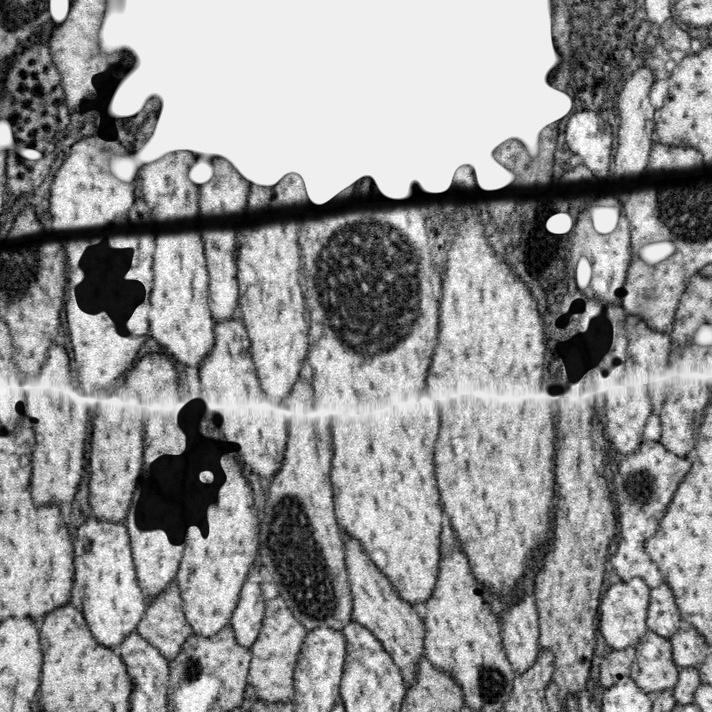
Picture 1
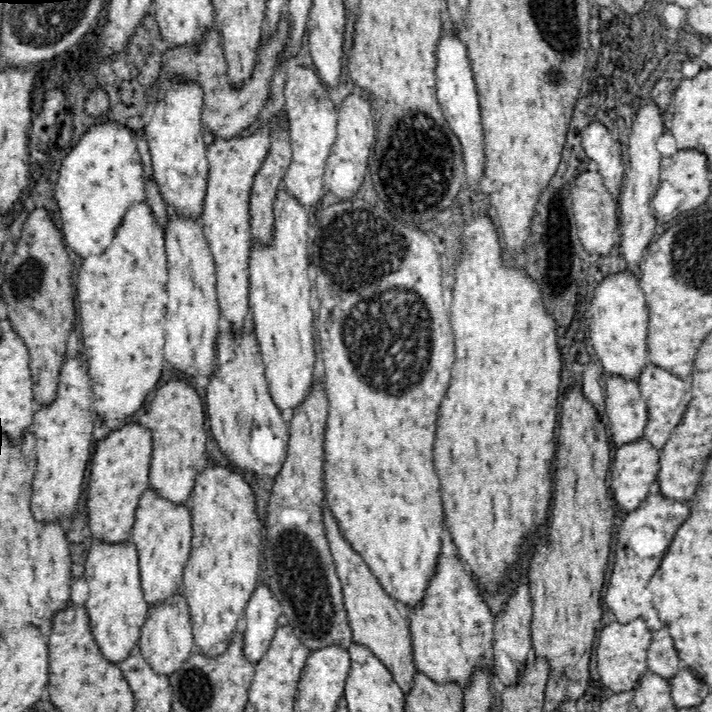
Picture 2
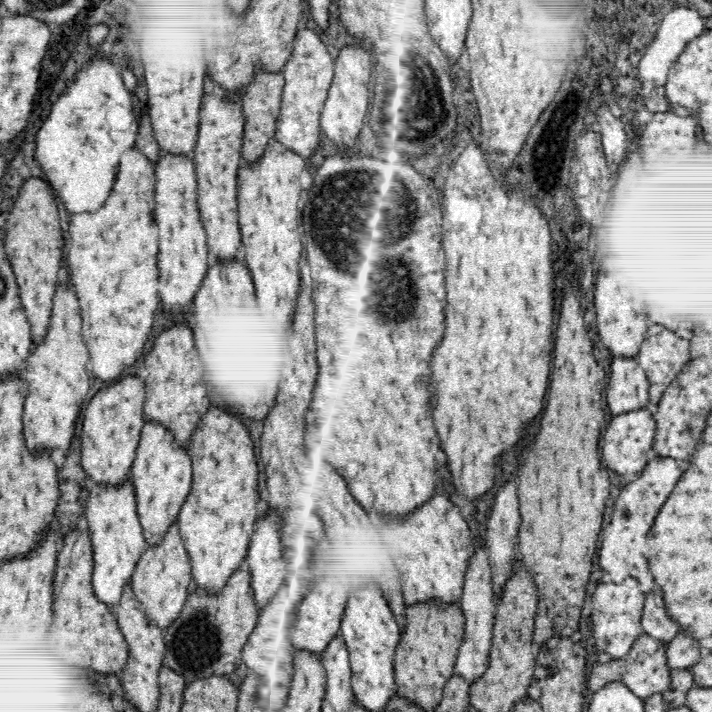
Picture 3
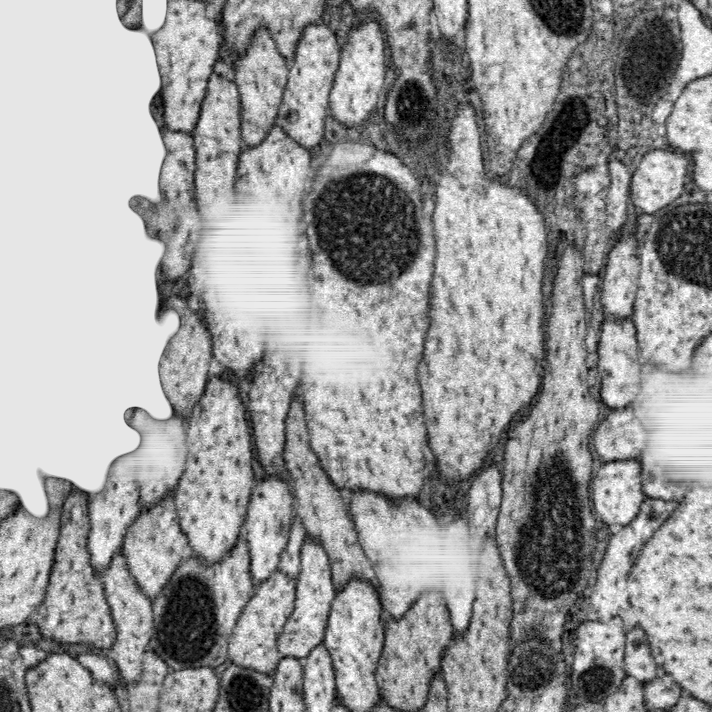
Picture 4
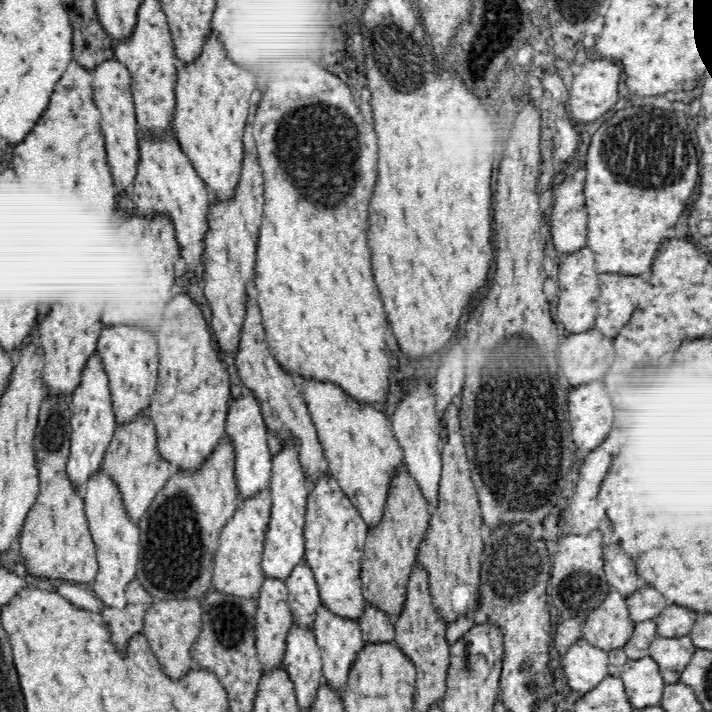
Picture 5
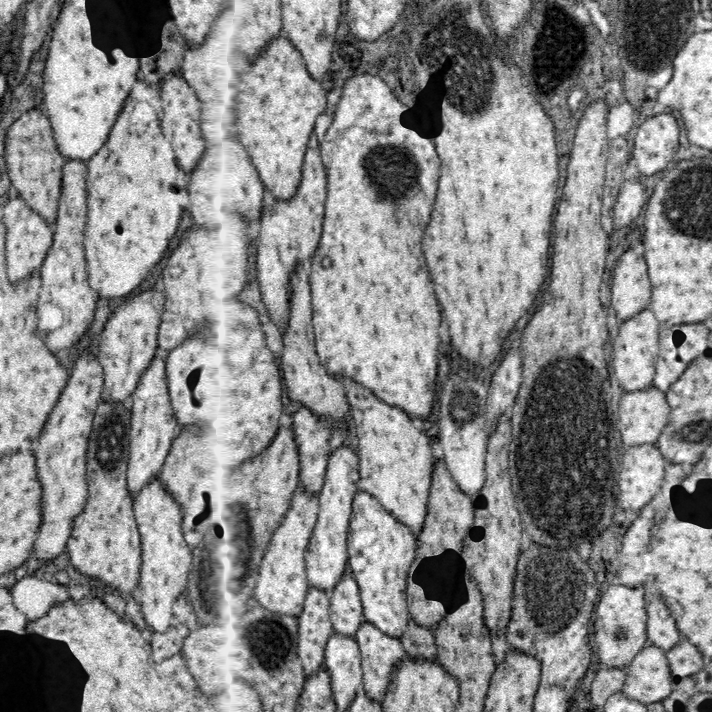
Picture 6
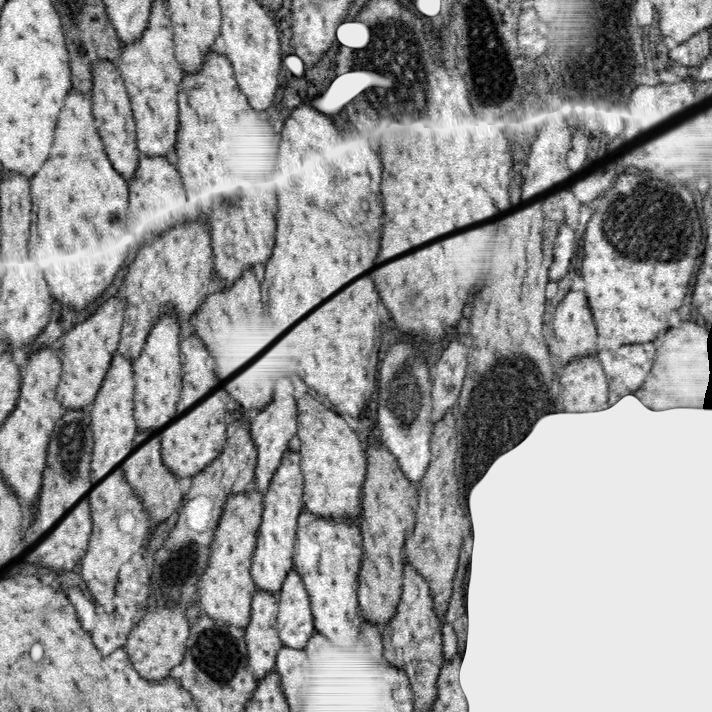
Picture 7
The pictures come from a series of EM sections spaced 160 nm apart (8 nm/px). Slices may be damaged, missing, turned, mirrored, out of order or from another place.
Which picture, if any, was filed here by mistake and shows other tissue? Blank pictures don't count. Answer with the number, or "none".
none

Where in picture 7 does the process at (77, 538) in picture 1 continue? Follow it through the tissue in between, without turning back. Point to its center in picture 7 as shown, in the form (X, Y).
(112, 411)

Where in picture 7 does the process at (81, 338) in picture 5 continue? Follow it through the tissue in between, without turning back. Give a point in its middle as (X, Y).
(89, 345)

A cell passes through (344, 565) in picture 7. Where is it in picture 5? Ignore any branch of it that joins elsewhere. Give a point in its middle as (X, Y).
(334, 533)

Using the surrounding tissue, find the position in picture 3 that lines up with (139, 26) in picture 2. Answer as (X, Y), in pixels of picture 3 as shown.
(132, 0)

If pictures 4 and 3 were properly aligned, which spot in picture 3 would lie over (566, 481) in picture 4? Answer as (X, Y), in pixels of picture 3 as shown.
(578, 445)

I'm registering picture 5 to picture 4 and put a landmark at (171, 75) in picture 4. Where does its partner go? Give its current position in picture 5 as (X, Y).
(105, 26)

